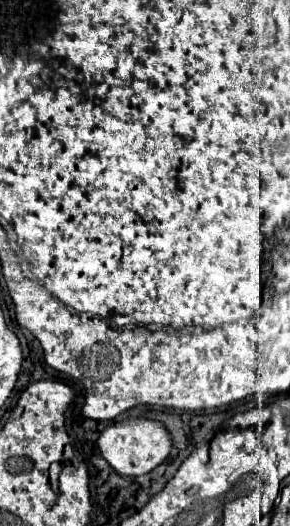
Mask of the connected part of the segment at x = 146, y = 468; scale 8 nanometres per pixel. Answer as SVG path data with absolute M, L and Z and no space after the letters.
M129 418L127 422L119 422L105 428L105 432L97 440L97 448L99 448L99 454L107 460L107 464L119 476L125 476L125 478L143 476L169 456L171 436L165 430L165 426L159 422L153 422L147 418Z

